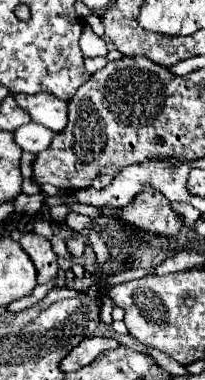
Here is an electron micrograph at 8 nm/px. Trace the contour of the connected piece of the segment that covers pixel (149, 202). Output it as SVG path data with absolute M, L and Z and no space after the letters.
M152 187L138 193L134 201L120 211L120 217L128 225L162 235L174 235L182 227L182 221L176 217L164 195Z

